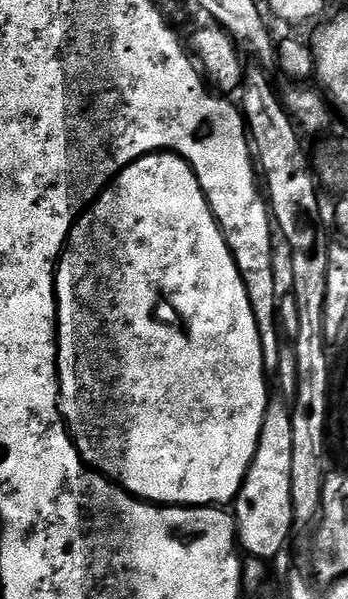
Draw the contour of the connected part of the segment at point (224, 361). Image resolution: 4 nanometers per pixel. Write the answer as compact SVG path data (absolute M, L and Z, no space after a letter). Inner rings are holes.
M156 153L146 155L137 161L133 161L120 171L118 175L99 192L99 196L90 207L75 220L71 226L71 231L67 235L67 244L63 246L63 254L59 256L59 266L55 269L55 304L59 310L57 320L57 330L59 332L59 411L63 415L63 421L67 424L67 430L71 433L71 440L75 442L76 449L79 450L79 456L92 471L98 471L100 475L111 480L112 483L123 488L129 495L134 495L137 499L142 499L145 503L154 503L156 505L166 505L169 507L218 507L234 504L236 497L239 495L241 485L247 476L249 465L257 453L257 445L261 437L263 428L263 418L267 412L269 396L267 396L267 375L263 365L263 350L261 349L261 333L253 313L253 305L249 301L249 293L245 289L245 281L241 281L241 273L235 264L233 253L223 236L223 230L219 228L219 223L215 220L215 214L211 212L209 201L201 189L199 179L195 176L195 171L191 165L174 153ZM164 299L173 310L179 314L179 319L183 322L183 327L187 332L174 331L167 323L162 323L155 316L155 310L159 307L159 302Z

